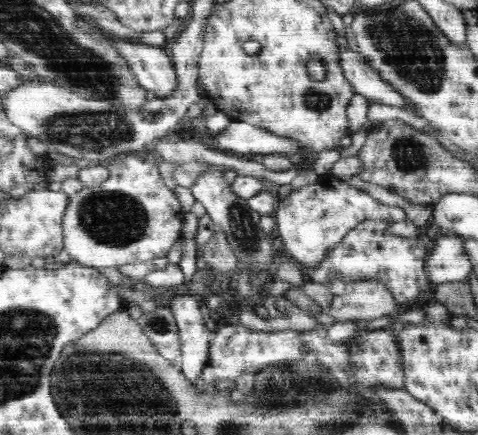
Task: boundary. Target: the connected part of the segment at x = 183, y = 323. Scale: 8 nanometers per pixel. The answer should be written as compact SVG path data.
M176 295L168 307L173 313L179 329L182 351L182 373L195 383L202 375L208 360L209 346L214 333L205 325L199 301L195 296Z

